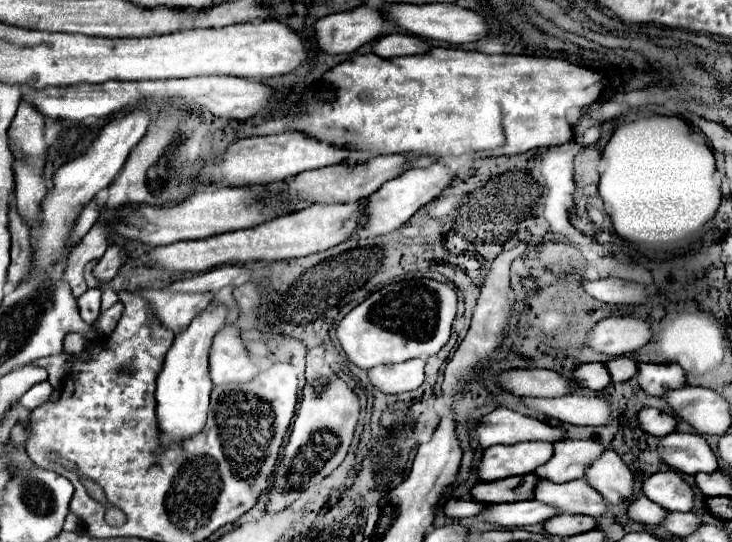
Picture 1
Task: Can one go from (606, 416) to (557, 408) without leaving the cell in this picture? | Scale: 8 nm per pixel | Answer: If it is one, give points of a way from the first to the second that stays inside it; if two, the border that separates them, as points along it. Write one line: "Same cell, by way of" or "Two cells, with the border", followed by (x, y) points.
Same cell, by way of (582, 410)

